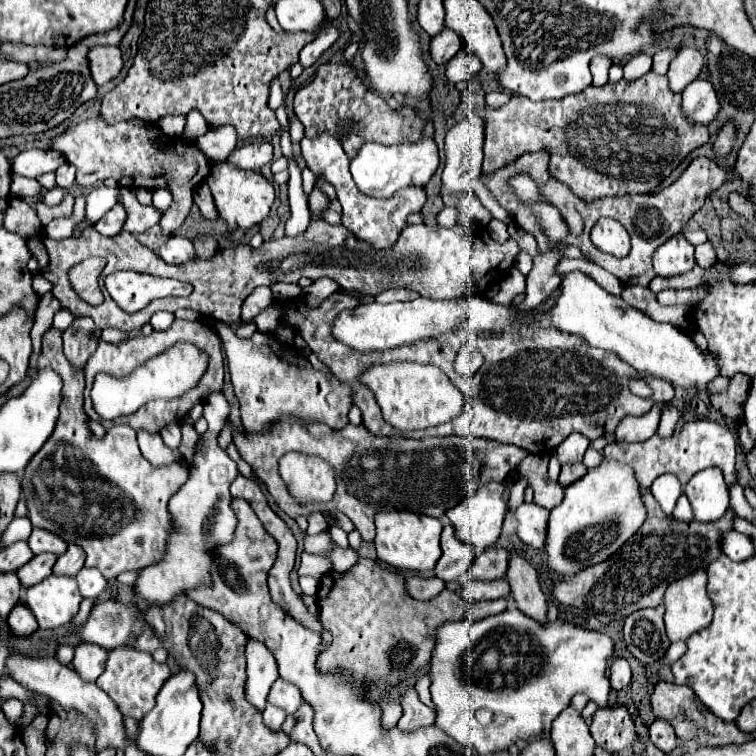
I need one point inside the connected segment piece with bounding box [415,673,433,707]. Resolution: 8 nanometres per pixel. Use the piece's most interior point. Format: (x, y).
(422, 685)

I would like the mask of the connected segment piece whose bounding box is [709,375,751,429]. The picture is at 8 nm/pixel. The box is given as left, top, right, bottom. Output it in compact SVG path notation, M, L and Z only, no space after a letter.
M733 375L729 379L729 387L725 391L721 391L717 395L709 395L709 405L713 409L717 409L719 413L723 413L727 423L735 429L739 429L739 425L745 421L743 407L747 401L749 383L751 383L751 379L747 375Z

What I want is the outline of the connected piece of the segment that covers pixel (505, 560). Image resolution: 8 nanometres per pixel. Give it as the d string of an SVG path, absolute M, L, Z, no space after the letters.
M491 547L487 553L479 555L471 567L471 577L481 581L503 579L509 565L509 553L501 547Z

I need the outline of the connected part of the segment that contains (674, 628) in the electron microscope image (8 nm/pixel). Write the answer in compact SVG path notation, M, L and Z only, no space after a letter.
M699 569L671 583L663 597L665 629L669 641L689 639L713 619L713 603L707 595L707 571Z

